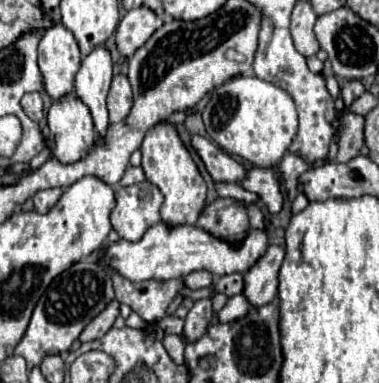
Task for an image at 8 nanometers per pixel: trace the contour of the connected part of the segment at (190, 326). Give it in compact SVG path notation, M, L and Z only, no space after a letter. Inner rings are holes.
M203 298L193 304L193 308L185 318L185 330L183 330L183 336L187 338L187 342L195 342L205 334L211 316L213 316L211 298Z

